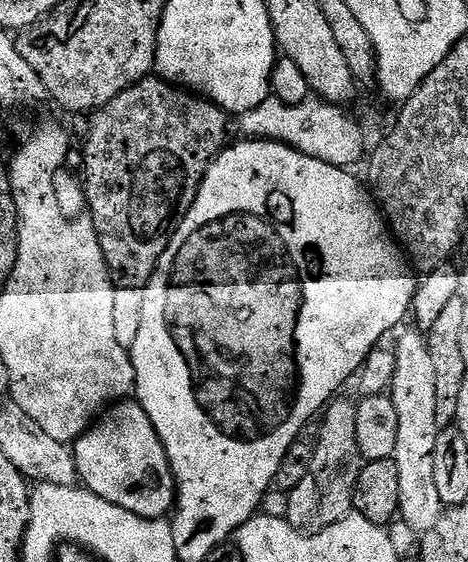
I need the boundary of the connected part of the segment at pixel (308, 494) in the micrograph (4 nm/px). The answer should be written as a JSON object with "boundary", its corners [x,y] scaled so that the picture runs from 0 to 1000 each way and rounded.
{"boundary":[[[722,706],[694,726],[688,769],[671,788],[671,819],[662,849],[635,874],[618,875],[607,907],[611,922],[635,945],[669,948],[690,945],[737,923],[759,907],[756,867],[769,856],[778,819],[761,781],[761,746],[765,726],[752,715]]]}

